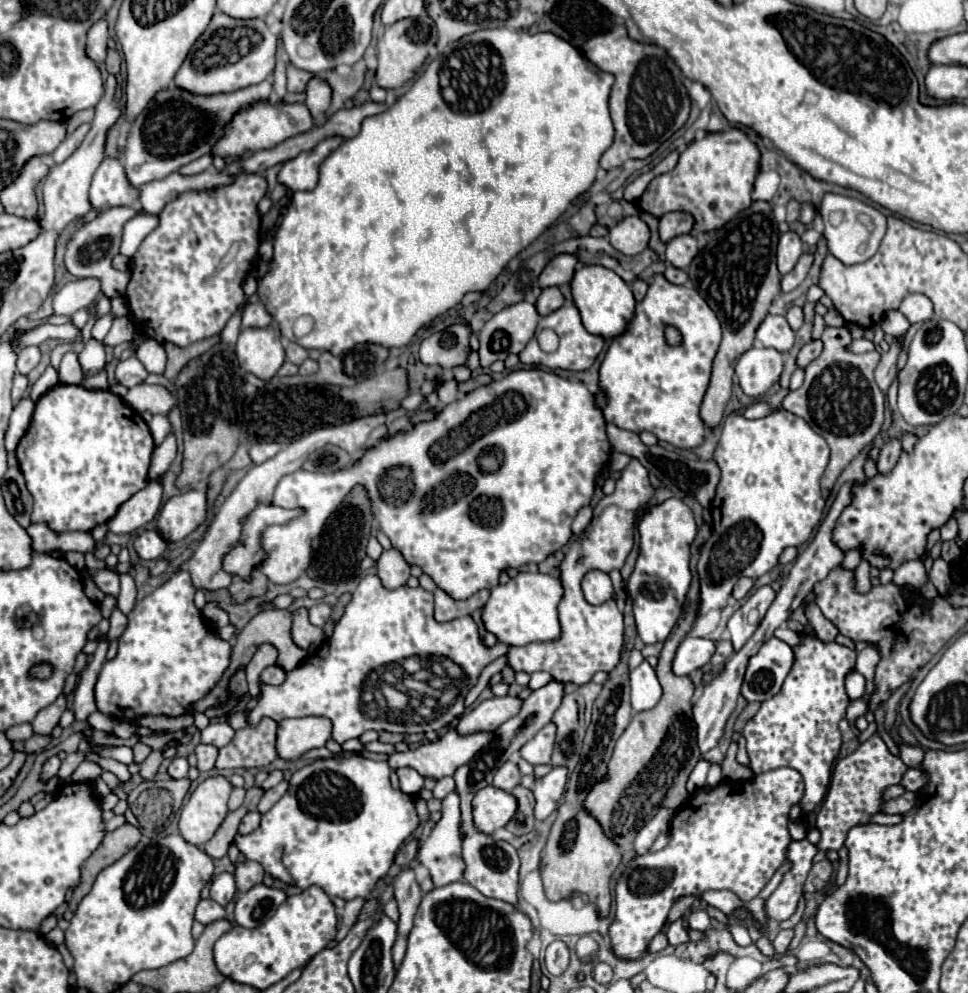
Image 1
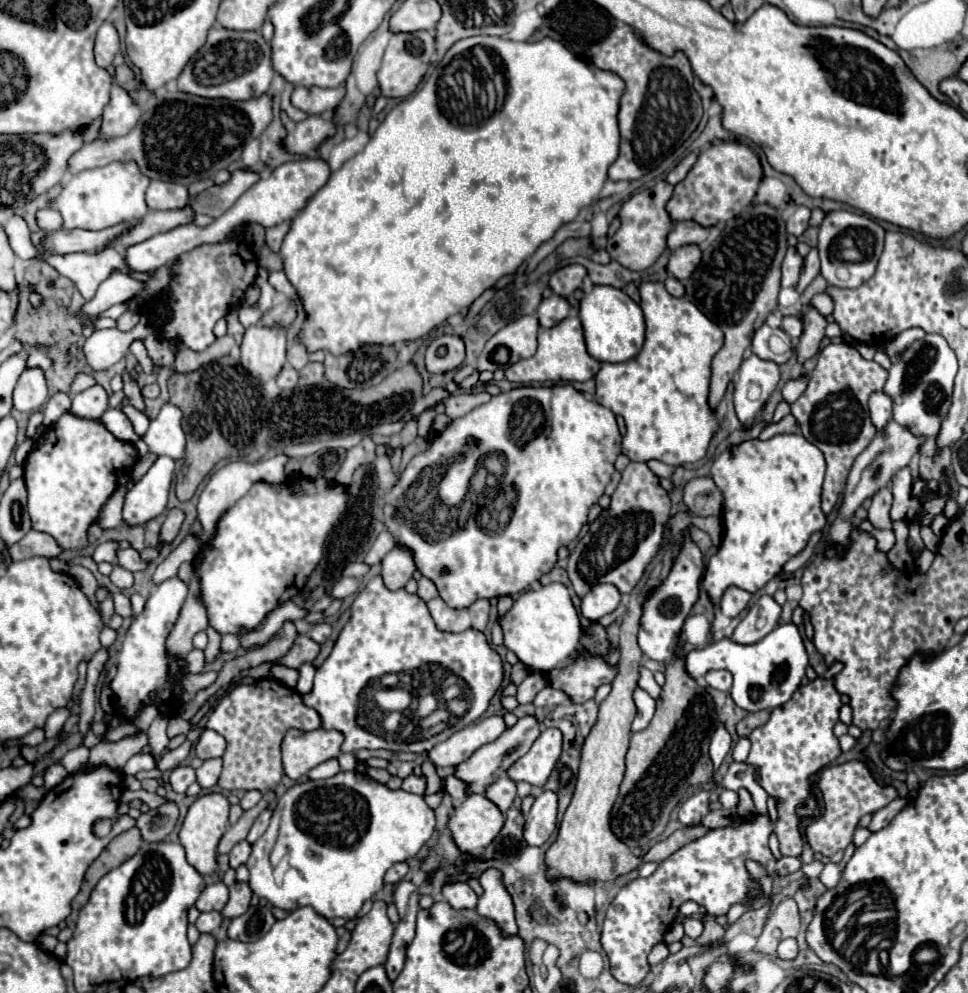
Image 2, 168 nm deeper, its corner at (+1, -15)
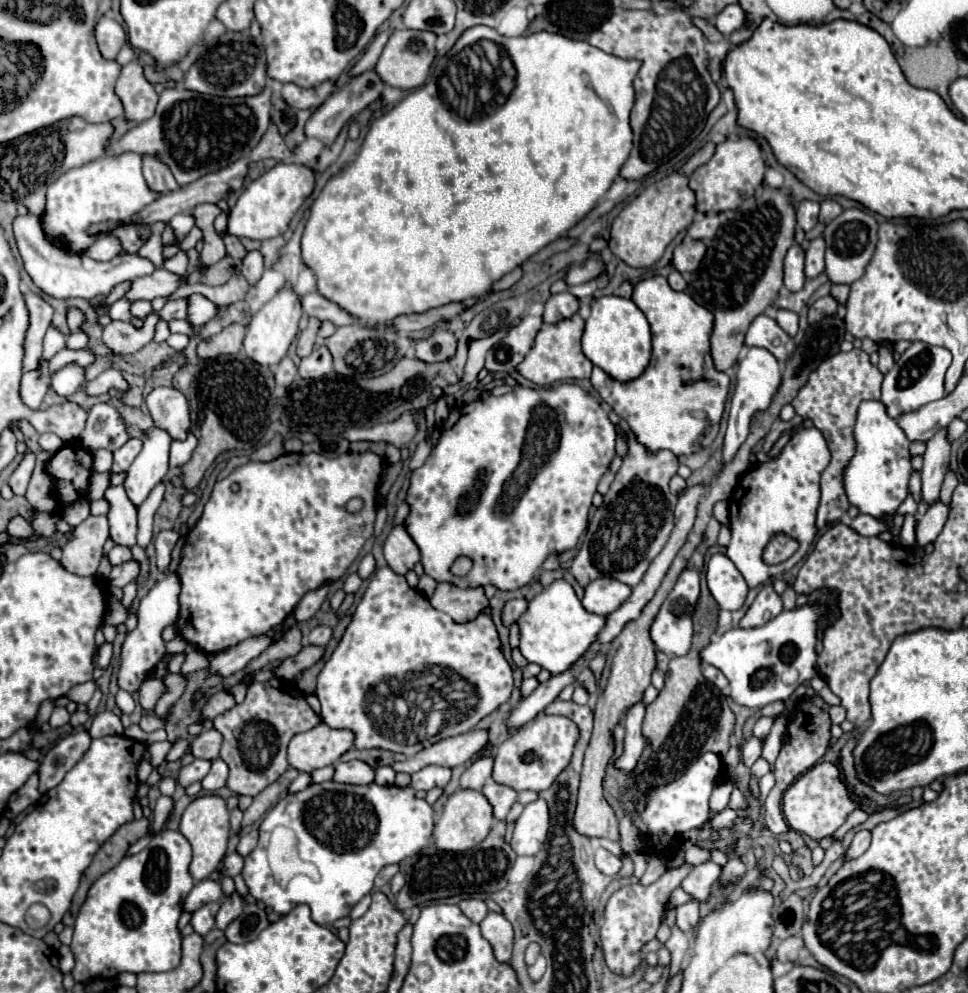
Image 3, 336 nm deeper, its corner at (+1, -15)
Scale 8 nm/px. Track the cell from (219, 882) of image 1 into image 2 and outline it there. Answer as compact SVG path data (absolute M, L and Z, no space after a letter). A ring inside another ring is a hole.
M210 883L198 897L196 907L200 911L222 911L224 905L228 903L228 897L230 897L230 891L224 883Z

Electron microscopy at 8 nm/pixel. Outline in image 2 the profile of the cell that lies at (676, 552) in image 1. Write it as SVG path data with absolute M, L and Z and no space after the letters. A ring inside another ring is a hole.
M688 531L688 535L684 535L684 547L672 563L672 571L668 573L664 583L660 583L660 587L656 587L656 591L650 591L648 599L644 599L640 631L638 631L638 645L648 659L670 661L674 657L684 619L688 617L692 605L698 599L698 587L700 587L702 573L704 573L704 559Z

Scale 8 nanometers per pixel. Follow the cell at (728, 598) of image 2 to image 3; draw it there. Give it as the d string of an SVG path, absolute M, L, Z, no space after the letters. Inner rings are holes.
M716 553L710 557L706 567L706 579L710 593L718 601L720 609L736 611L744 605L748 585L736 565L724 553Z

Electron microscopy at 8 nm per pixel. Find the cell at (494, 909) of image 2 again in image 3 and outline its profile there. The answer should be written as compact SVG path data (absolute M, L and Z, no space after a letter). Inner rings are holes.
M490 911L480 923L480 931L484 939L492 945L494 957L500 963L508 963L512 955L512 941L514 941L514 931L512 931L510 921L502 913Z

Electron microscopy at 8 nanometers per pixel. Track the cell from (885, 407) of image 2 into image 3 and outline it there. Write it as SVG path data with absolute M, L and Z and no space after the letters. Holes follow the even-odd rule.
M864 401L858 407L858 419L854 425L856 453L844 469L844 493L848 501L858 507L862 515L884 519L892 529L892 519L900 503L908 497L908 479L912 473L910 465L910 441L904 435L896 419L890 419L880 401Z

